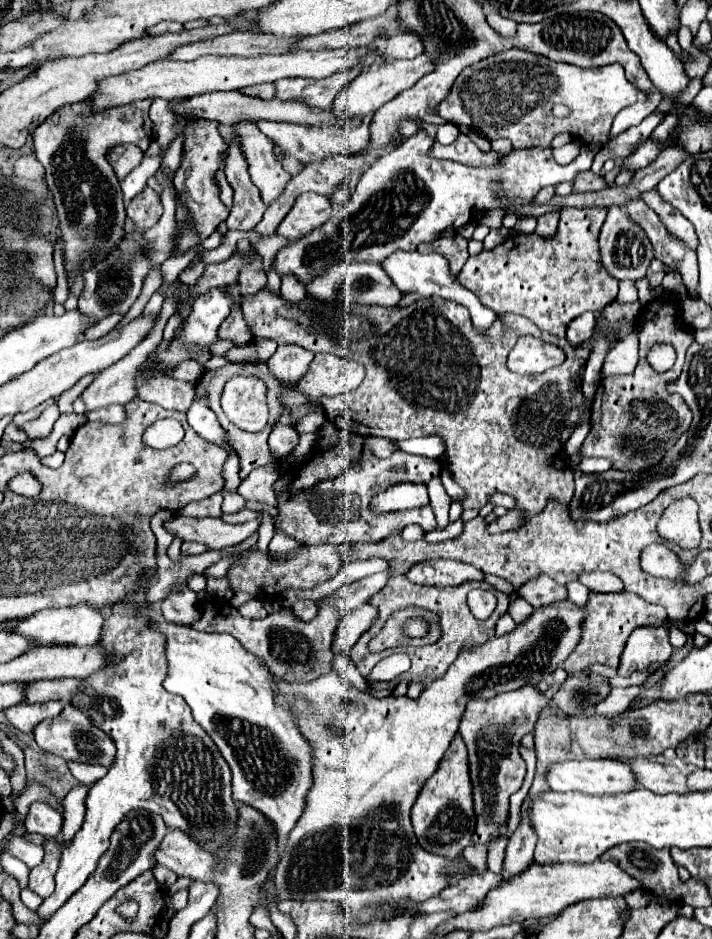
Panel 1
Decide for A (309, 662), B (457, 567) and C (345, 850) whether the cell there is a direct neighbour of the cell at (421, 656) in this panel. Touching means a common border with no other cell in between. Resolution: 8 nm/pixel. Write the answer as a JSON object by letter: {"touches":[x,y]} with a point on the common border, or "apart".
{"A":{"touches":[380,589]},"B":{"touches":[439,586]},"C":{"touches":[457,656]}}

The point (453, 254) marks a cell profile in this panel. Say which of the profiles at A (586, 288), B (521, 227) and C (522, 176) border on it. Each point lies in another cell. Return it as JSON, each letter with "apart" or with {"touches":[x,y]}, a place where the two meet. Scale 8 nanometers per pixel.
{"A":{"touches":[463,266]},"B":"apart","C":{"touches":[447,234]}}

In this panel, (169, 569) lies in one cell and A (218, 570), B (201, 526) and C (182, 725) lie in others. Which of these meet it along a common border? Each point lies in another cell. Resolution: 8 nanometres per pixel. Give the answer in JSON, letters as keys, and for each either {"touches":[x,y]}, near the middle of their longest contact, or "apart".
{"A":{"touches":[217,561]},"B":{"touches":[164,527]},"C":{"touches":[150,585]}}

